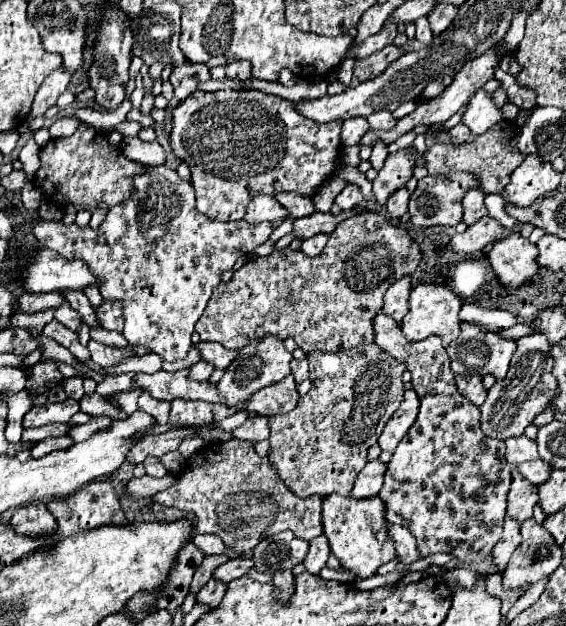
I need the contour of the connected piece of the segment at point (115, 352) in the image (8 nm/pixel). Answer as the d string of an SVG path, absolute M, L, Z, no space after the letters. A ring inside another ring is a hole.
M94 339L88 341L88 351L92 355L92 361L104 369L112 369L114 365L130 359L130 357L136 357L134 349L132 347L124 347L124 349L116 349L116 347L108 347L108 345L102 345Z

